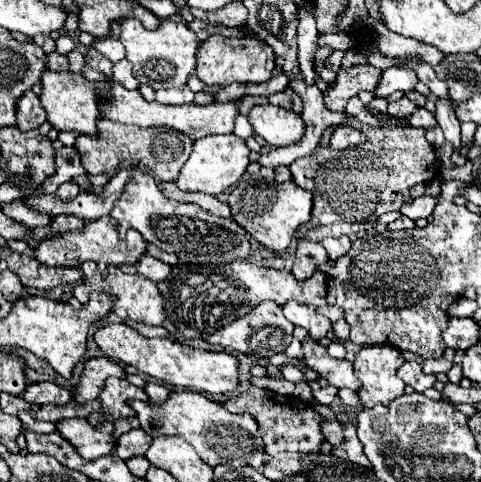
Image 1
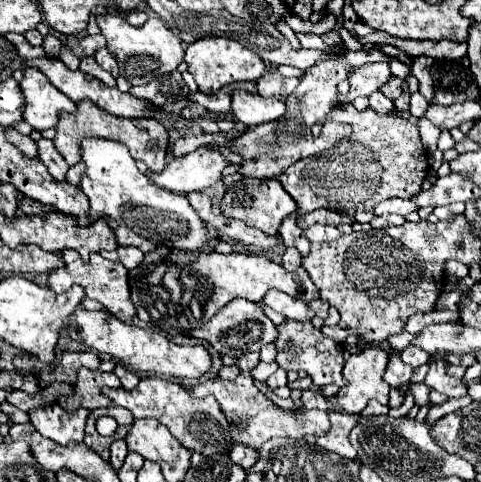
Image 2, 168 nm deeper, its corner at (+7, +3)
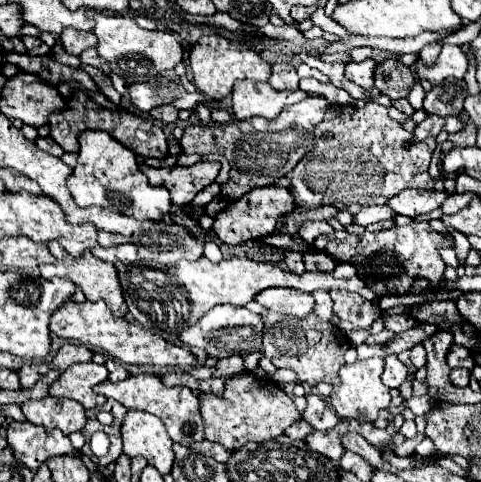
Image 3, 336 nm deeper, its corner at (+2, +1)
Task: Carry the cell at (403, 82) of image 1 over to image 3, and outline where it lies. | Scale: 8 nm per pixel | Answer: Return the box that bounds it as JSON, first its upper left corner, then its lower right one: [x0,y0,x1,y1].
[346,59,378,91]

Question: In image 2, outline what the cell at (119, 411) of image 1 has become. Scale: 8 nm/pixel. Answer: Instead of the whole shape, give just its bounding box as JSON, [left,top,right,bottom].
[65,367,121,411]

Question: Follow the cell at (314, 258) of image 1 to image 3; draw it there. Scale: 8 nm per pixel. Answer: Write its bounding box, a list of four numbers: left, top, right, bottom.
[286,251,304,273]

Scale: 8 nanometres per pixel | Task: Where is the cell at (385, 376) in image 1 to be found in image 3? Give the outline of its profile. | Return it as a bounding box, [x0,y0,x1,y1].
[330,357,390,423]

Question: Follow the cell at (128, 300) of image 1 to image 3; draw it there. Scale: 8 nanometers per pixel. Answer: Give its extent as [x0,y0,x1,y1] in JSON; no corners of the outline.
[40,241,126,317]

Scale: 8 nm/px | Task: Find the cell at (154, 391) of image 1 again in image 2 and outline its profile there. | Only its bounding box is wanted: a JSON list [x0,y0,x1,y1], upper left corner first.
[113,365,137,389]

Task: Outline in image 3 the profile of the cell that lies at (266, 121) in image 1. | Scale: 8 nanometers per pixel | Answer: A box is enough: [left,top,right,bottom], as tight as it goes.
[232,81,319,121]

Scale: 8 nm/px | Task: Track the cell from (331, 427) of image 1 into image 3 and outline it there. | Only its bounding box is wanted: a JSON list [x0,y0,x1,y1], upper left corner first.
[200,373,302,449]

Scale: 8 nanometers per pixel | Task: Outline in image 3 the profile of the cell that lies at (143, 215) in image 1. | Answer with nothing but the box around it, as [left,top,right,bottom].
[68,131,174,223]

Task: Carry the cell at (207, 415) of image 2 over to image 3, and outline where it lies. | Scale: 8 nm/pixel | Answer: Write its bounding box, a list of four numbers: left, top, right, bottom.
[94,375,204,447]

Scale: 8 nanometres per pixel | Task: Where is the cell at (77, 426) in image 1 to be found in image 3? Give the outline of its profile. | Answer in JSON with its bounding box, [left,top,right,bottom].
[22,397,86,435]

